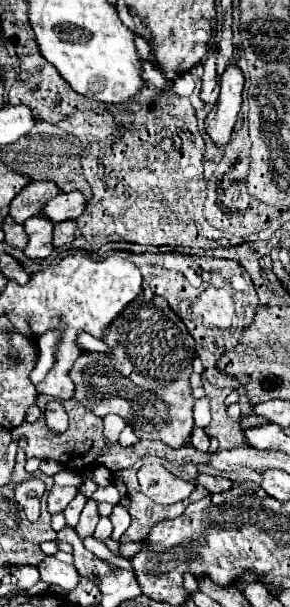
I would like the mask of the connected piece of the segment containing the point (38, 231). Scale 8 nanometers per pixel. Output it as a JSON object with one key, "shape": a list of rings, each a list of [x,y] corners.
{"shape":[[[36,215],[36,217],[30,217],[26,219],[24,223],[26,231],[28,231],[28,245],[26,245],[26,255],[28,257],[48,257],[52,251],[54,251],[54,245],[52,245],[52,237],[54,237],[54,223],[44,217],[44,215]]]}

